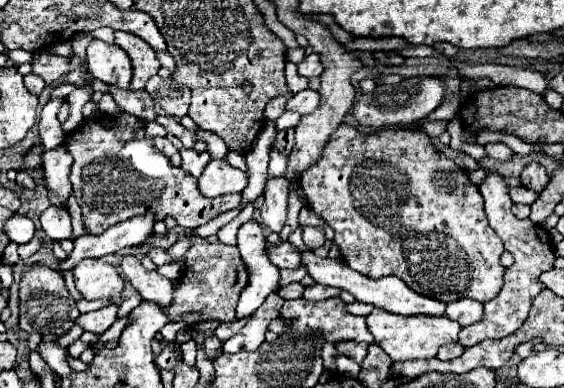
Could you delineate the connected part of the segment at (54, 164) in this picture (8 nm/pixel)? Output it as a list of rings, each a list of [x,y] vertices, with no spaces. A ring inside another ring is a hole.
[[[67,142],[59,144],[53,150],[43,154],[43,170],[45,170],[45,186],[49,190],[49,202],[53,206],[67,206],[67,198],[71,194],[71,164],[73,156],[67,150]]]

